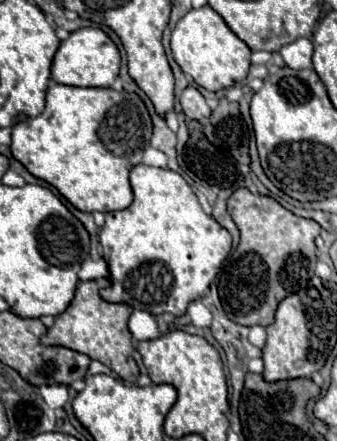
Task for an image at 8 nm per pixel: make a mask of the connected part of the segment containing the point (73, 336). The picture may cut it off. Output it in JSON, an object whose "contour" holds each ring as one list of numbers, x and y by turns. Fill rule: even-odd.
{"contour":[[99,280,79,282,77,292,69,308,55,318,55,324,47,330,47,334,41,336,41,342,47,346,65,346,77,352,87,354,93,360,99,360,107,364,117,376,121,376,127,382,137,382,139,378,139,366,133,360,133,336,127,328,127,320,131,316,129,304,111,304,105,302,99,296,101,284]]}

